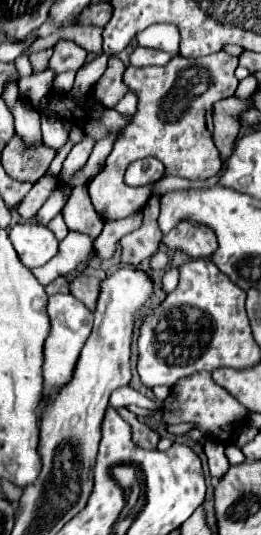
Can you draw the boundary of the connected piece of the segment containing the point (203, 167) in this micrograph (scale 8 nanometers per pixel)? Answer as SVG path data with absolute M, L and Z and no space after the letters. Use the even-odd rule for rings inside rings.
M216 52L200 56L196 60L172 58L166 66L128 66L124 72L124 84L128 92L138 98L138 112L132 122L122 130L100 174L88 182L88 194L92 184L92 204L98 214L108 220L118 220L136 214L150 198L150 188L130 188L124 184L124 172L130 162L138 158L154 156L166 166L168 176L180 176L186 180L208 180L220 170L220 152L212 140L212 114L214 104L222 98L234 96L236 76L234 70L238 58L228 52ZM210 106L210 126L208 126Z

